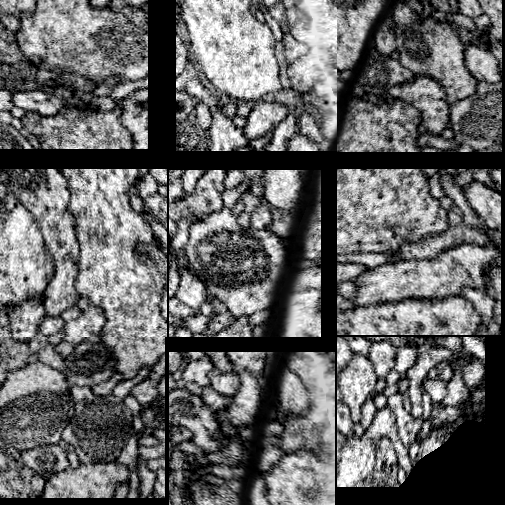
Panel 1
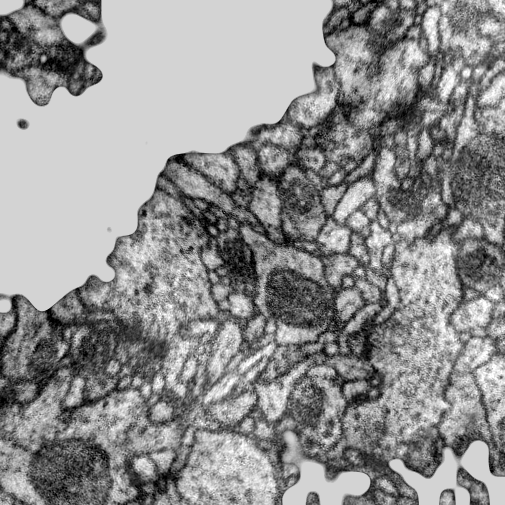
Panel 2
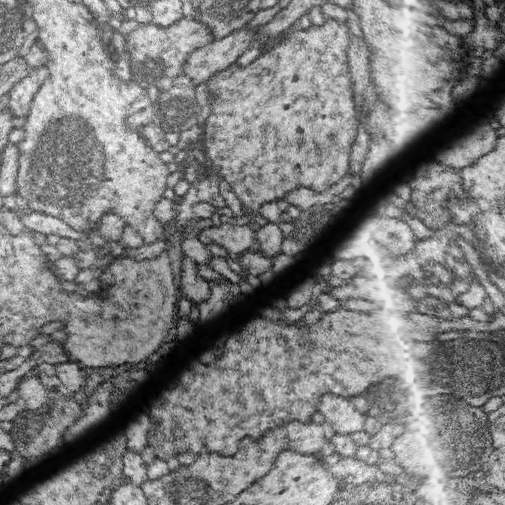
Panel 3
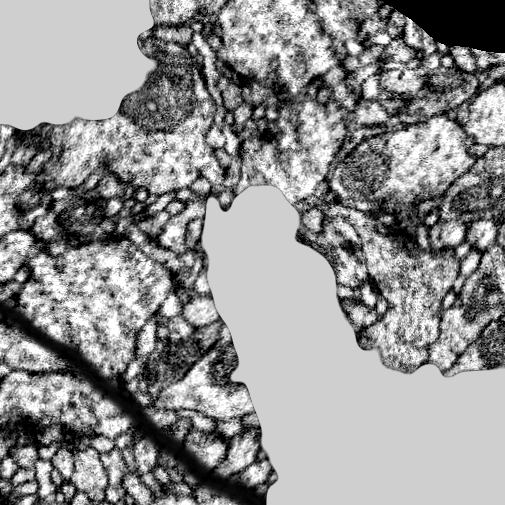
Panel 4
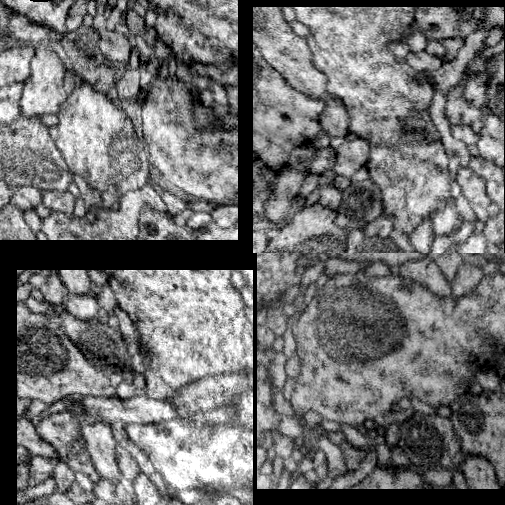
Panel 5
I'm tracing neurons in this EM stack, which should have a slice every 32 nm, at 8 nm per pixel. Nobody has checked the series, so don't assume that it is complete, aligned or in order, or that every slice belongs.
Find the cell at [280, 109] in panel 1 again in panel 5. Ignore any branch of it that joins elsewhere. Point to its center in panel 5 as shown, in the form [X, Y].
[226, 216]

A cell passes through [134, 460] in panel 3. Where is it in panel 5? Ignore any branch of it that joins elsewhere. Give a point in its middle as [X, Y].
[26, 199]

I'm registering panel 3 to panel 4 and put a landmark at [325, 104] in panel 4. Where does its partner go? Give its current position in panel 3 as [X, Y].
[69, 340]

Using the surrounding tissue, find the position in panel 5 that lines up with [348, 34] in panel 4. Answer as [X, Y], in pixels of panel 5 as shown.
[154, 5]

